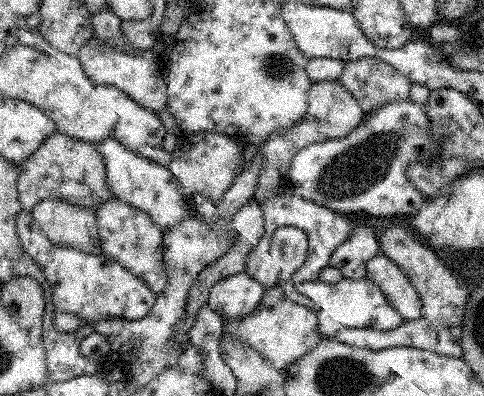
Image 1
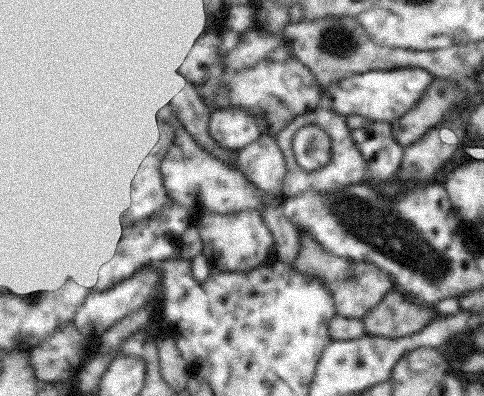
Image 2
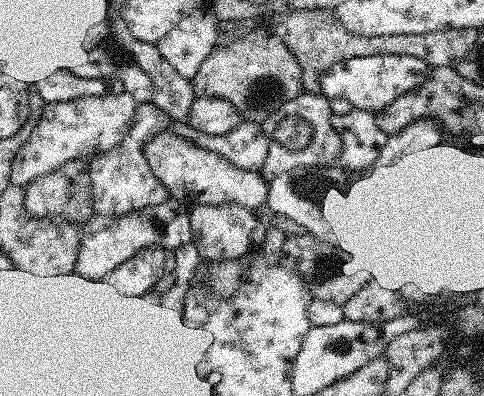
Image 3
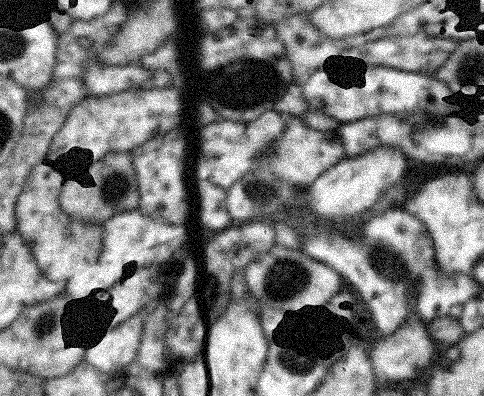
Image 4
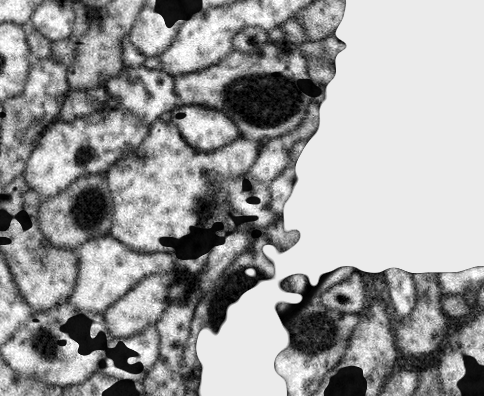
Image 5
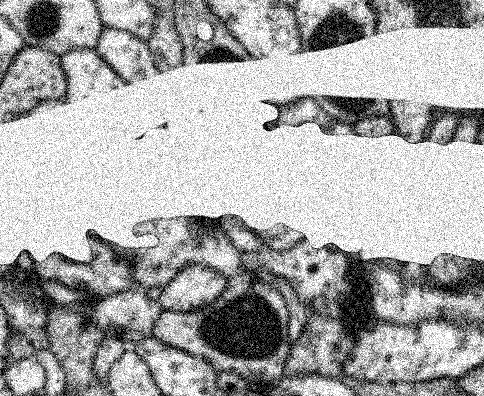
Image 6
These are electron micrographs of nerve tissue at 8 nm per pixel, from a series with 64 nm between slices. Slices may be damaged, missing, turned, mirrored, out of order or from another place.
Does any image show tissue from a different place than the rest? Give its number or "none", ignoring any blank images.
none

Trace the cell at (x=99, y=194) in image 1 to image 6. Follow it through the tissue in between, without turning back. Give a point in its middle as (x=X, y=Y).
(x=34, y=78)

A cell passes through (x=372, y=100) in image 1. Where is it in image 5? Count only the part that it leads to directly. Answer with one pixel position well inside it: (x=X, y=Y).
(x=349, y=297)

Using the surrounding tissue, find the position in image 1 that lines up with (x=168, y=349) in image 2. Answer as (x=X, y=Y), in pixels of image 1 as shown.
(x=169, y=23)

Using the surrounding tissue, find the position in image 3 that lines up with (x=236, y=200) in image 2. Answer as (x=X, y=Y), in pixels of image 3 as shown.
(x=221, y=186)

